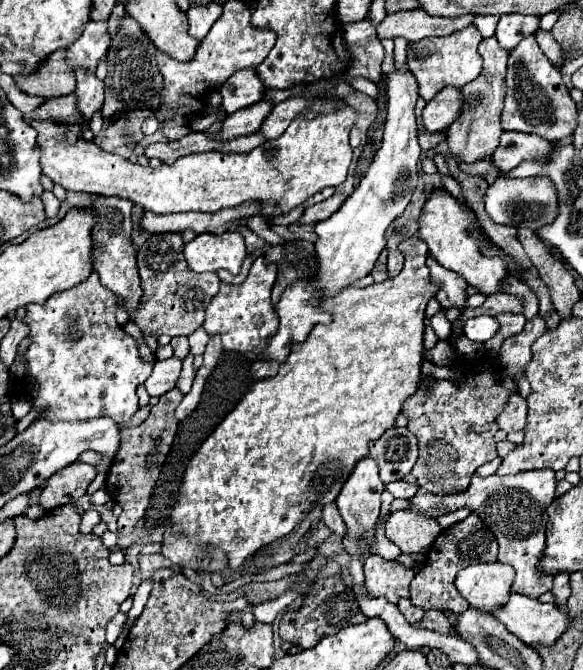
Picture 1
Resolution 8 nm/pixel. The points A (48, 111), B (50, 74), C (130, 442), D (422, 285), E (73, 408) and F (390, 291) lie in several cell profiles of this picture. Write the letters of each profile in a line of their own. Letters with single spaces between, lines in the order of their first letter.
A
B
C
D F
E

